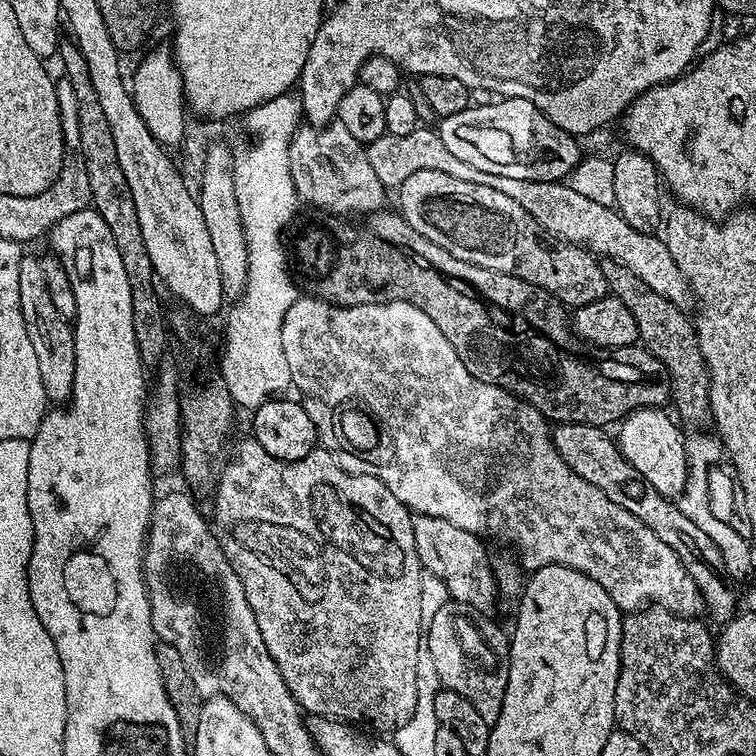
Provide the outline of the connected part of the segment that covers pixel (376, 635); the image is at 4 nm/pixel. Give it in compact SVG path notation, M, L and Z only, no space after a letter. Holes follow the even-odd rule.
M254 438L247 439L237 446L236 453L233 456L231 453L230 459L223 468L219 469L216 491L210 500L212 503L210 524L216 533L220 549L226 554L229 562L235 566L236 573L240 575L240 581L246 590L246 598L250 602L250 610L254 610L254 618L262 630L262 642L266 642L270 658L274 658L290 694L309 717L325 716L327 720L340 720L344 724L353 726L367 726L376 734L393 734L400 726L410 722L418 703L417 657L419 646L422 643L420 628L422 626L423 575L418 550L414 546L413 513L409 512L407 506L402 502L398 502L398 498L394 498L394 494L390 494L390 490L381 480L373 476L359 476L356 472L348 472L344 469L343 463L323 446L313 448L310 454L306 454L306 458L289 462L266 454L266 450L262 450L262 446ZM270 558L276 562L276 566L280 566L284 570L294 570L292 566L286 566L292 562L314 564L314 568L312 568L314 582L318 584L318 588L314 592L318 592L322 602L316 606L304 604L302 598L296 594L296 590L282 576L264 568L264 566L270 566ZM254 566L262 566L262 568L252 572Z

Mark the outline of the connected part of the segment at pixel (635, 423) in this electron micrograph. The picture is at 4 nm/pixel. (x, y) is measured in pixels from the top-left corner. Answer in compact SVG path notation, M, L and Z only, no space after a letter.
M640 408L624 417L618 424L618 445L620 453L636 466L642 479L650 482L650 486L654 486L658 494L676 498L686 486L688 451L684 449L686 436L685 433L680 433L681 425L666 413L667 411L659 408Z

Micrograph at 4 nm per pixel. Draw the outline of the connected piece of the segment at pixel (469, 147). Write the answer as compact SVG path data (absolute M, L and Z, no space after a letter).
M513 96L497 99L492 105L469 106L458 114L443 117L438 131L454 158L502 178L560 182L571 177L582 159L581 141L577 137L554 126L534 102Z

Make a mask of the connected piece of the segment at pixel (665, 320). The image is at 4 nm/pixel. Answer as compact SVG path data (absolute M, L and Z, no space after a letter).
M607 258L601 259L599 266L604 271L609 289L628 307L630 314L634 314L634 322L640 331L643 347L648 347L647 351L660 359L667 379L672 379L670 404L671 407L676 407L675 415L685 425L688 423L692 430L704 430L700 428L709 427L712 424L710 374L702 358L702 350L698 346L695 323L691 319L687 320L684 317L685 311L674 306L674 302L662 298L662 294L656 294L654 290L646 287L629 268L624 268Z

